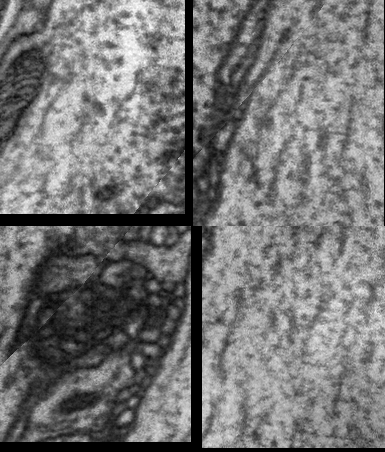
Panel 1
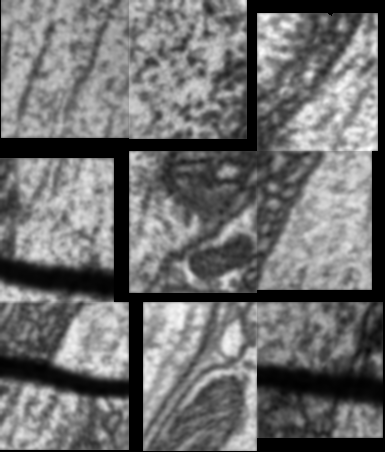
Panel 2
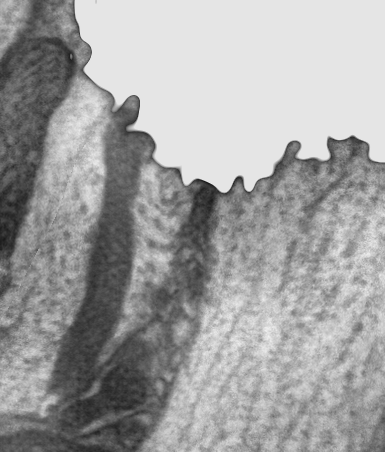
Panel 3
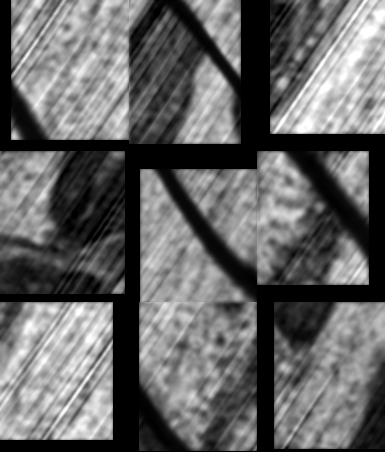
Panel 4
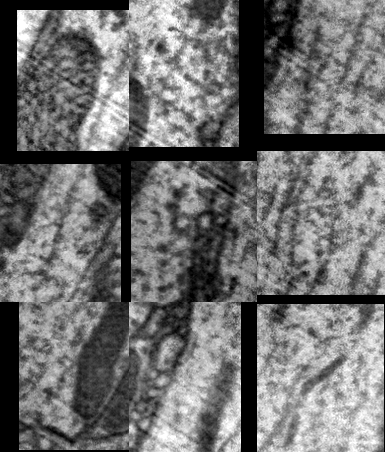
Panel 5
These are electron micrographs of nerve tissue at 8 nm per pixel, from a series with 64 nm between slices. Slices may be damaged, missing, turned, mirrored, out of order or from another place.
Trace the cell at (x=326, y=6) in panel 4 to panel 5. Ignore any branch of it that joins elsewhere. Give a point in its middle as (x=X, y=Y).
(x=171, y=349)

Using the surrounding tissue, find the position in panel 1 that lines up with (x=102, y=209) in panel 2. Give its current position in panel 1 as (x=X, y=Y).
(x=353, y=135)

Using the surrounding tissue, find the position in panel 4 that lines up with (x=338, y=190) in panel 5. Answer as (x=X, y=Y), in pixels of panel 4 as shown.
(x=78, y=38)

